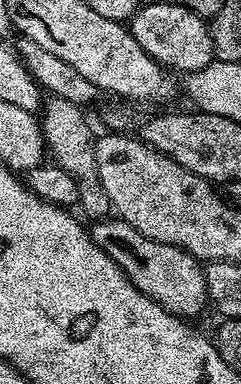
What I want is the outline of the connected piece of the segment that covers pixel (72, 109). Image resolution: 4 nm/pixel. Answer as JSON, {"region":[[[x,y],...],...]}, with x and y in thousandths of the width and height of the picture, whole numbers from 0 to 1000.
{"region":[[[216,250],[195,258],[166,302],[174,352],[183,354],[195,404],[241,435],[266,438],[320,469],[324,536],[373,565],[373,573],[419,573],[461,555],[444,503],[415,479],[407,440],[394,438],[398,354],[349,302],[353,289],[295,263]]]}

